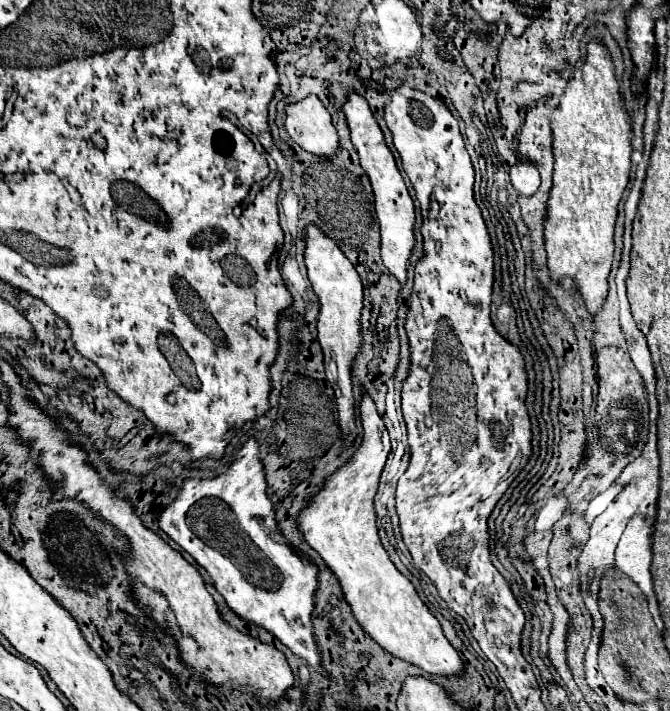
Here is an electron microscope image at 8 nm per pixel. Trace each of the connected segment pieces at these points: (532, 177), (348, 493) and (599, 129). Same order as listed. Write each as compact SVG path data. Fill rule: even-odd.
M518 161L510 167L510 181L520 195L534 195L540 187L538 169L530 161Z
M368 395L362 399L360 417L364 427L362 445L352 455L352 459L334 475L330 475L324 487L310 499L310 505L298 517L300 531L334 571L354 617L382 649L394 657L418 665L424 671L460 675L464 671L462 659L444 637L440 623L422 603L412 583L394 567L380 543L374 495L382 467L390 453L390 437L382 417L374 407L374 401Z
M590 41L588 57L584 65L578 65L574 79L568 81L566 91L560 99L558 109L552 115L554 133L554 187L548 199L548 215L544 223L546 233L546 253L550 275L558 281L564 277L574 279L576 289L582 293L590 313L602 309L608 293L608 273L614 255L614 223L618 215L618 201L630 179L630 155L632 155L632 129L630 117L622 107L622 97L618 91L618 81L614 79L614 63L608 49L598 41Z

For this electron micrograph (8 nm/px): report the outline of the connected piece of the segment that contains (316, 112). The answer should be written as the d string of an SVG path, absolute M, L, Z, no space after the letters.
M316 95L286 107L286 131L304 151L322 159L330 159L340 149L330 113Z

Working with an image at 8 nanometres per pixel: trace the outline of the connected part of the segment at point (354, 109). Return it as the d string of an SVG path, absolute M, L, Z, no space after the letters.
M350 93L348 101L344 105L344 113L348 117L348 127L352 131L352 143L358 151L362 169L370 177L370 183L372 183L372 189L374 189L376 213L378 213L380 233L382 233L382 261L388 267L388 271L404 285L406 283L406 265L408 265L408 259L410 259L412 249L414 249L416 213L414 213L412 197L406 189L406 183L402 179L398 167L396 167L392 151L384 143L382 129L378 127L378 121L374 119L364 97L360 97L358 93Z

